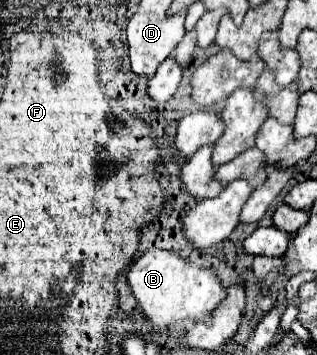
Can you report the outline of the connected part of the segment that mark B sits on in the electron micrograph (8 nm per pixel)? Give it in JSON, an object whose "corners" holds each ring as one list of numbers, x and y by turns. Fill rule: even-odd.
{"corners":[[149,249,129,271,127,285,137,299,143,315,157,327,169,327,179,321,207,321,215,307,225,299,225,289,209,269,191,265,187,259,161,249]]}

